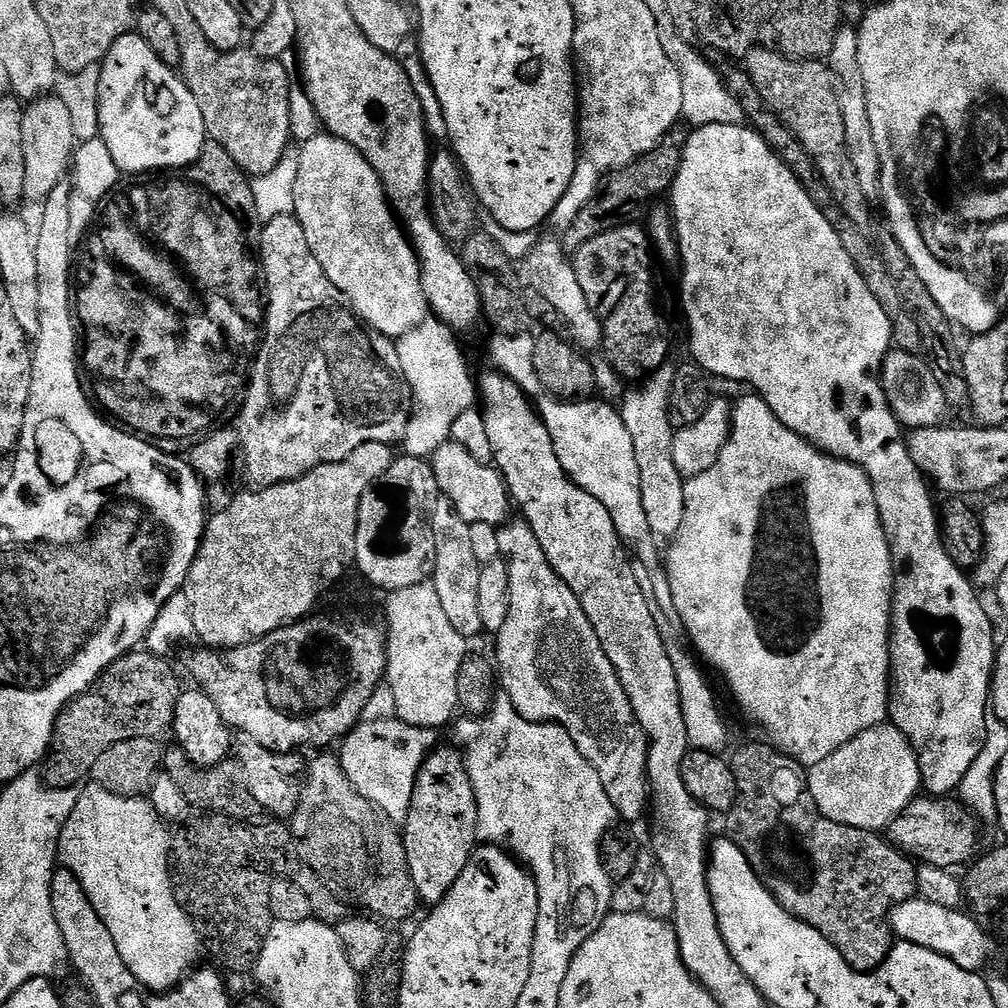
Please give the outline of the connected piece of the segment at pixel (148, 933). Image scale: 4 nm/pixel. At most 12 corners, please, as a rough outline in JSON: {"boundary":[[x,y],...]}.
{"boundary":[[95,782],[60,835],[140,987],[170,992],[200,933],[151,799]]}

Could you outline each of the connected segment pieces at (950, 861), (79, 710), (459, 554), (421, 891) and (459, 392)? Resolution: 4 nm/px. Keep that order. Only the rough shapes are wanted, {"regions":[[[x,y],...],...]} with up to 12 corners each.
{"regions":[[[924,794],[888,824],[913,861],[956,870],[977,855],[977,817]],[[118,658],[67,704],[42,775],[75,788],[118,742],[171,729],[169,661]],[[443,498],[432,507],[434,581],[454,629],[484,632],[482,565],[469,525]],[[437,747],[402,825],[421,905],[440,904],[478,847],[463,755]],[[429,318],[396,340],[412,391],[402,441],[431,457],[478,384],[457,333]]]}

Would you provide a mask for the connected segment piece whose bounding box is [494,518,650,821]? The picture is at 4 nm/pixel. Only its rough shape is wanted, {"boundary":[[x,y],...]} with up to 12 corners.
{"boundary":[[534,530],[510,574],[503,695],[560,724],[621,821],[650,808],[648,739]]}

